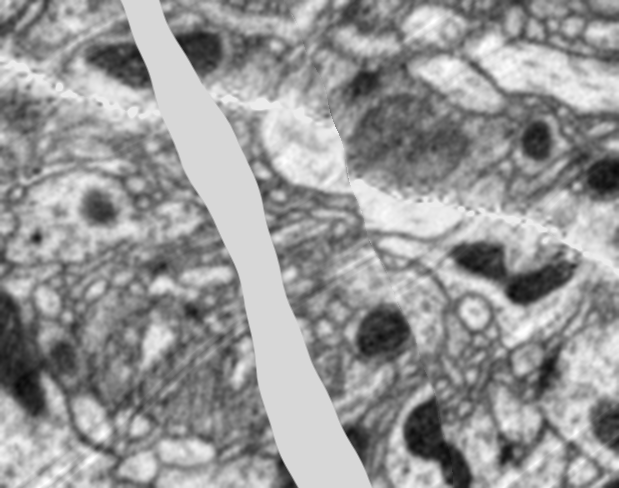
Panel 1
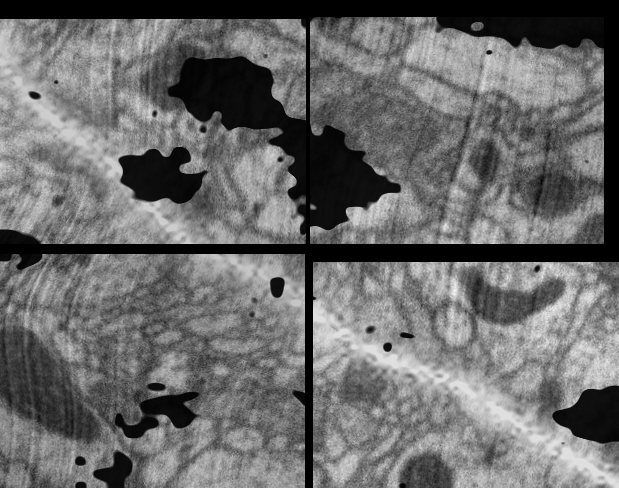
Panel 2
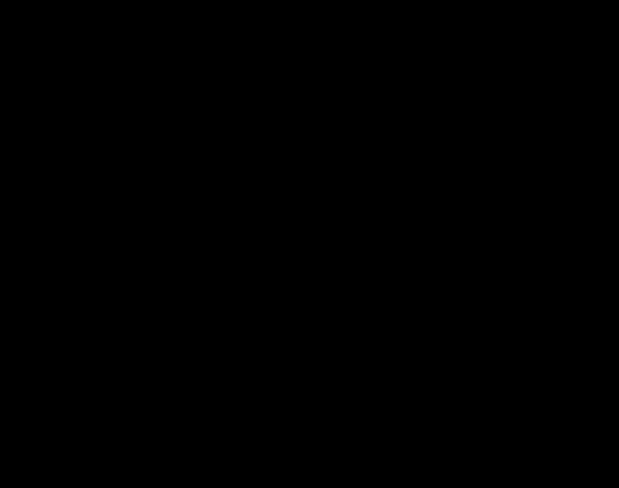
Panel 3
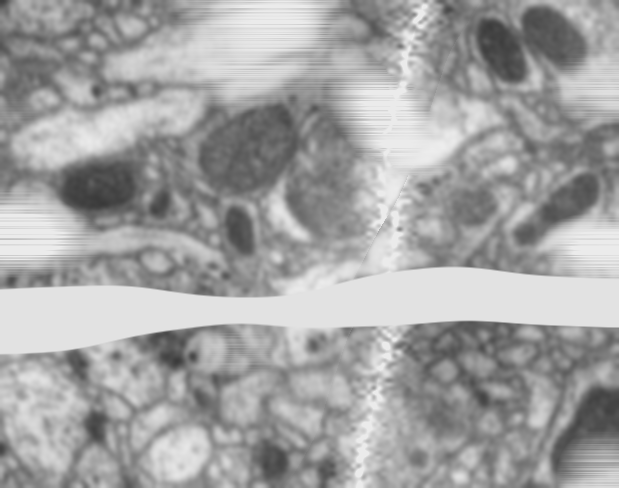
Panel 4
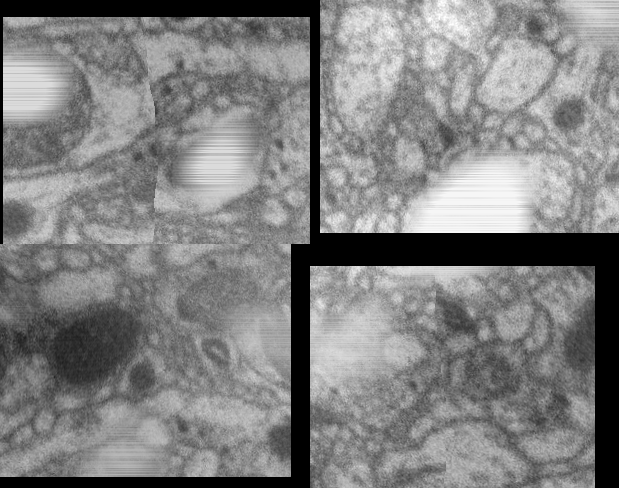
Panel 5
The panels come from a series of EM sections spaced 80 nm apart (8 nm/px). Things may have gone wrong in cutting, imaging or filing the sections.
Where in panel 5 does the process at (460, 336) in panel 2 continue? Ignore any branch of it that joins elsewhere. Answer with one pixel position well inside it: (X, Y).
(200, 470)

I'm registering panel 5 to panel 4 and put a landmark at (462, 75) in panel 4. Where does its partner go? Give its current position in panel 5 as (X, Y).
(141, 67)

